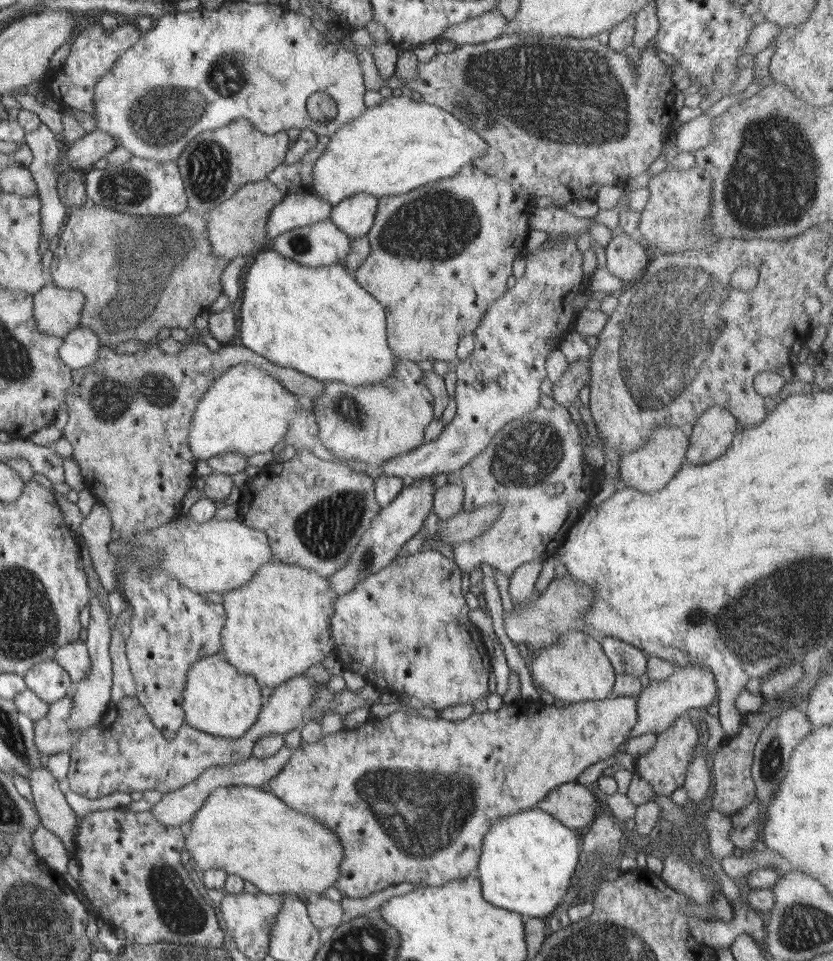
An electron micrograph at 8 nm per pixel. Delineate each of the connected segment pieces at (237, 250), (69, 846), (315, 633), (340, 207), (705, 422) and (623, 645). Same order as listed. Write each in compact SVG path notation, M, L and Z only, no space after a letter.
M267 178L242 185L232 198L205 213L207 216L207 237L210 237L211 251L218 257L232 260L254 253L263 248L267 233L265 220L270 211L283 199L283 194Z
M43 765L31 770L28 782L42 826L55 834L66 851L74 854L80 818L60 791L59 780Z
M273 560L259 568L248 585L223 593L227 617L222 629L223 656L242 674L251 674L261 687L274 689L284 681L306 672L310 666L333 658L331 620L337 592L331 591L326 577L290 562Z
M358 193L332 207L330 220L352 240L367 236L375 223L379 197Z
M710 407L692 428L686 460L694 466L702 466L720 458L739 430L737 418L727 408Z
M616 637L604 638L601 645L617 674L639 677L647 672L648 655L634 645Z

